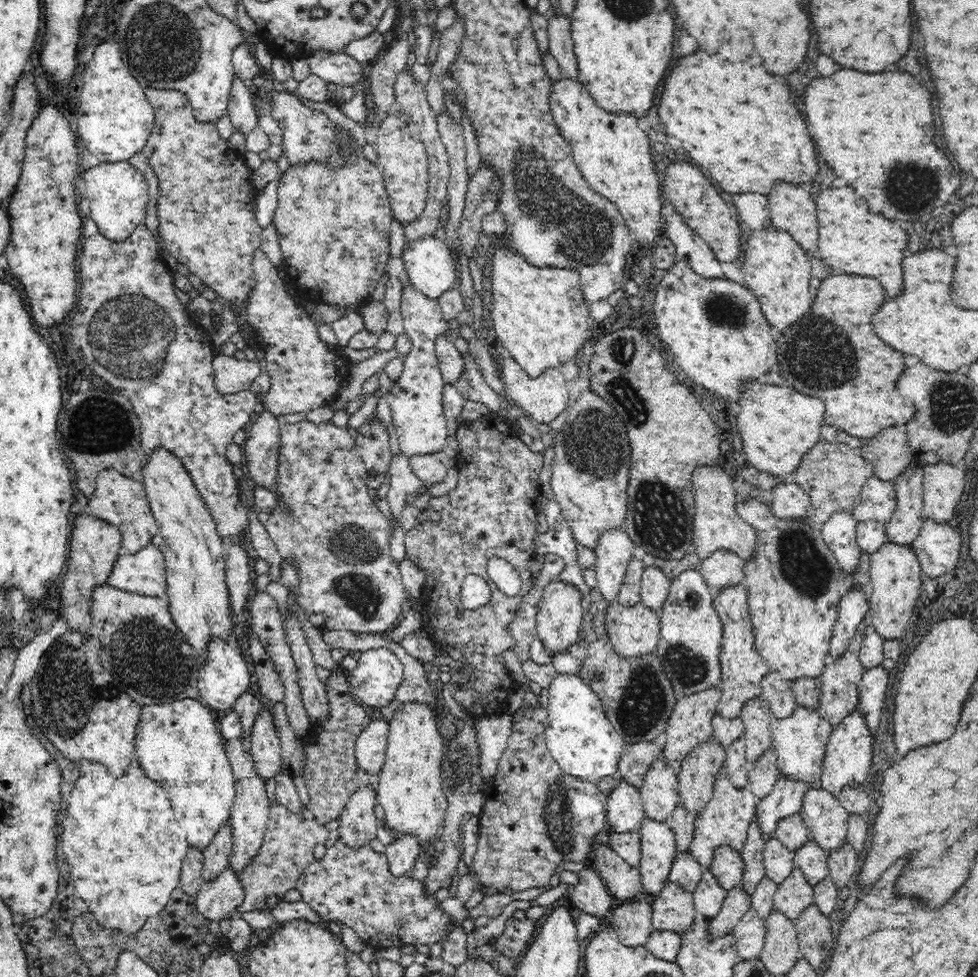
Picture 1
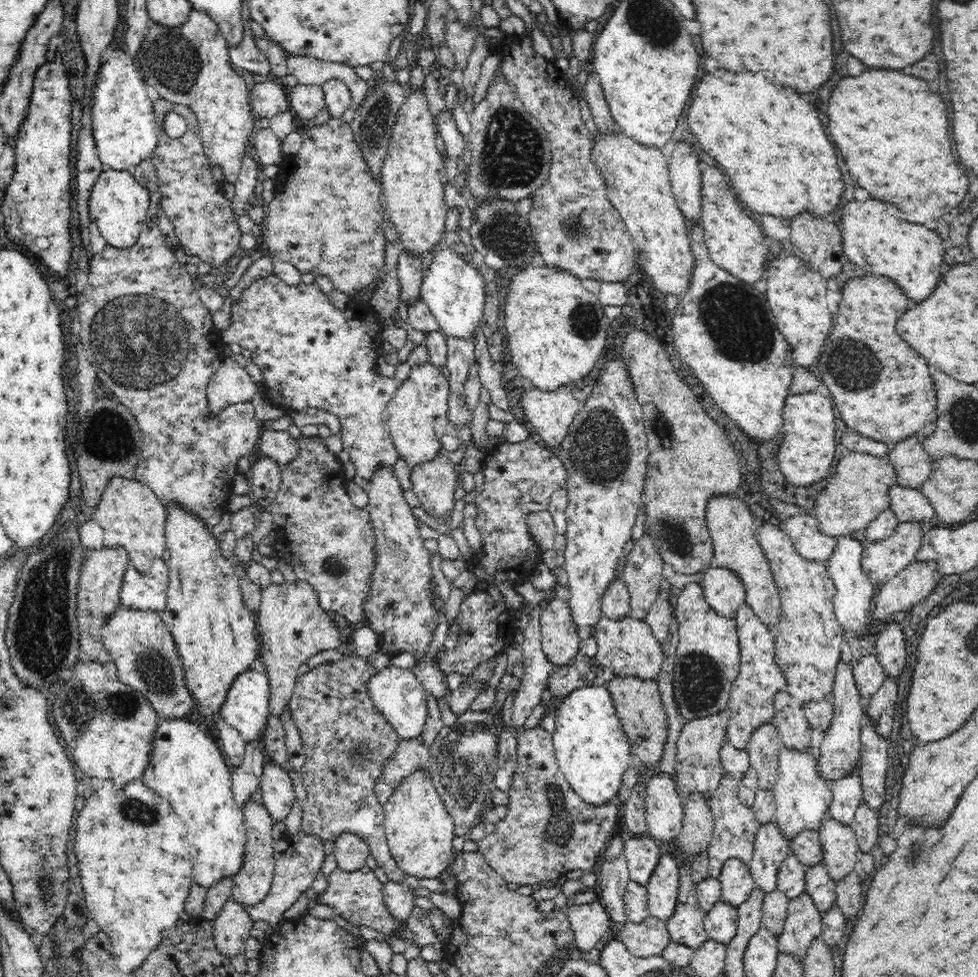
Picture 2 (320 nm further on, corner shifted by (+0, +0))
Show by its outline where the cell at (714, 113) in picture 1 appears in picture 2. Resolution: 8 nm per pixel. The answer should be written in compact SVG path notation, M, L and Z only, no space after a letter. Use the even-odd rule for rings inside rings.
M728 70L706 74L696 84L688 108L690 132L698 138L702 150L726 170L737 200L748 210L780 216L785 221L794 218L798 210L808 210L810 214L823 218L836 210L844 192L844 182L838 168L836 150L828 140L822 122L818 120L816 108L808 104L796 90L756 78L758 76L750 72L732 74Z

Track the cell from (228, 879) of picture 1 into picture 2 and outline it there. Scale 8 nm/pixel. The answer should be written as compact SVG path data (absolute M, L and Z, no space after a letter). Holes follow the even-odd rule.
M228 898L222 910L211 920L217 950L228 959L244 953L246 939L251 937L253 920L242 903Z

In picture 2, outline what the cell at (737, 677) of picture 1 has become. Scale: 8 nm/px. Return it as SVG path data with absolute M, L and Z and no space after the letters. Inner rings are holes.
M744 602L739 610L735 612L736 632L738 633L739 646L739 674L734 679L733 686L730 690L730 698L728 700L726 710L729 711L729 718L727 722L726 741L730 742L732 746L738 750L747 751L750 736L754 730L760 728L762 724L771 722L775 708L774 696L778 692L786 689L785 676L780 670L774 658L774 637L768 631L768 625L757 617L753 608L748 603Z

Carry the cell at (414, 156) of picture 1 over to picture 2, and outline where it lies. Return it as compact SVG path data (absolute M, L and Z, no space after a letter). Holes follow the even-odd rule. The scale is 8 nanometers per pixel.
M414 91L407 97L405 103L397 112L395 124L390 134L390 146L386 150L386 158L380 166L380 187L382 189L382 202L385 214L395 226L402 247L413 254L428 254L434 248L439 248L444 234L444 222L449 206L444 201L444 185L448 180L444 161L442 161L441 144L435 129L432 112L428 107L428 99L424 91Z

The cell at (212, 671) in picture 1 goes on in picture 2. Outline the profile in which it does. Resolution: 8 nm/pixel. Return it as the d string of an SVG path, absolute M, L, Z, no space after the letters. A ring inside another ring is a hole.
M258 665L248 670L240 671L235 676L234 682L227 688L226 698L219 707L218 713L222 720L233 726L240 733L240 737L246 745L259 742L268 724L268 718L272 715L268 711L270 700L270 681L264 669Z

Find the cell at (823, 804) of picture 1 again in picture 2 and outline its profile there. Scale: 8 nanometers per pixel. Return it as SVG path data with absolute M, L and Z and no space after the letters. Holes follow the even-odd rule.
M833 818L822 820L818 838L822 845L822 863L830 878L836 881L850 874L858 862L859 850L855 832L850 825L844 826Z

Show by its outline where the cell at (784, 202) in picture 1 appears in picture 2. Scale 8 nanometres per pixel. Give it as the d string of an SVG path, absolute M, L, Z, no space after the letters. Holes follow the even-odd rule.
M808 210L796 214L796 218L787 223L791 230L789 240L795 251L818 269L825 280L842 272L847 260L843 256L838 224L810 214Z

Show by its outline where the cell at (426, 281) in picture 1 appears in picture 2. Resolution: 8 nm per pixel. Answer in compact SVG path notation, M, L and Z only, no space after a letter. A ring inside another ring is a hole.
M446 246L439 247L423 276L421 298L432 311L445 336L472 340L484 312L484 279L468 256Z

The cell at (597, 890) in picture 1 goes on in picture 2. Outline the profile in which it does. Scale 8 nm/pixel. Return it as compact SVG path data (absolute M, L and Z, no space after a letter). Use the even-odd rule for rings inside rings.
M600 900L590 904L576 904L570 901L565 911L579 952L587 953L595 948L600 939L607 934L612 922Z

